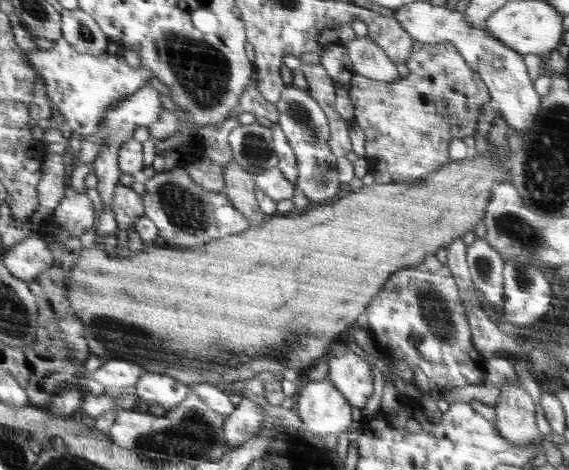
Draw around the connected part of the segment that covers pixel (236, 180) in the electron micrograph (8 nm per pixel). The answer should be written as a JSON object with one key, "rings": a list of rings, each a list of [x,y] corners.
{"rings":[[[234,158],[224,165],[223,172],[226,182],[223,193],[230,199],[232,206],[250,221],[250,226],[256,227],[268,220],[269,217],[258,206],[254,194],[257,186],[252,175],[242,169]]]}

